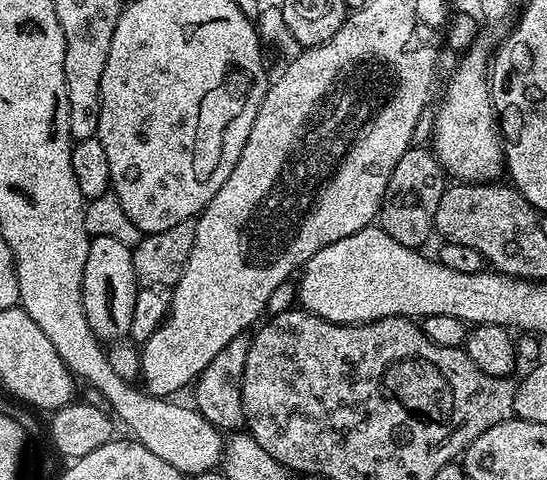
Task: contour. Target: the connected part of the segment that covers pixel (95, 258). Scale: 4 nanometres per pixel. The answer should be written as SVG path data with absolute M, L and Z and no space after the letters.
M94 237L89 246L89 258L85 258L85 274L83 275L83 313L93 330L103 342L119 342L130 333L133 322L133 302L139 293L140 285L134 274L134 258L132 249L111 237Z

